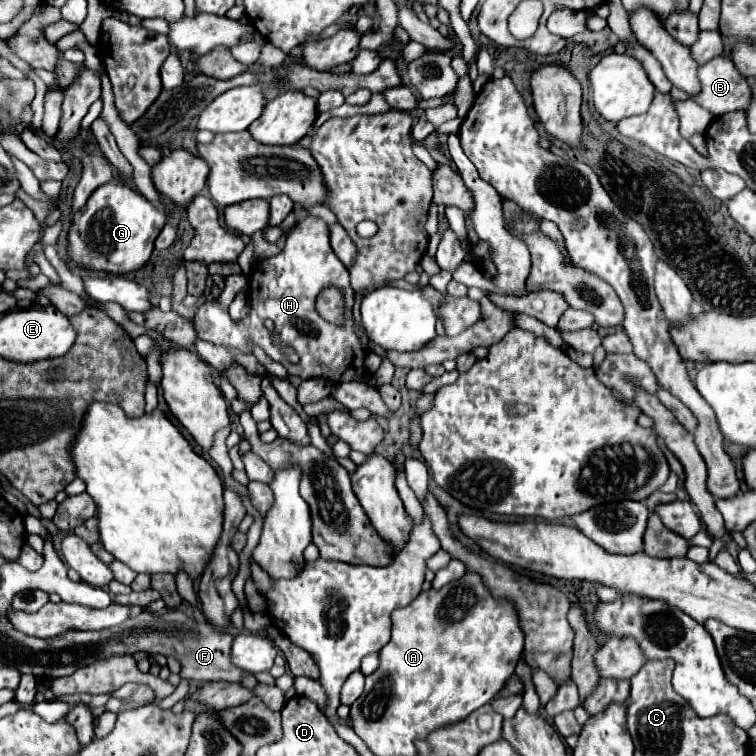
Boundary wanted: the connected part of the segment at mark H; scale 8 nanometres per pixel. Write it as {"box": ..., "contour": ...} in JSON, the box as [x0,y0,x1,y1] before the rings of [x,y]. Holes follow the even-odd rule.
{"box":[196,217,368,383],"contour":[[[306,217],[300,223],[296,223],[286,239],[284,249],[270,257],[262,259],[254,265],[254,271],[250,275],[250,311],[242,321],[232,323],[232,317],[226,307],[220,305],[218,299],[208,301],[202,305],[196,313],[196,331],[198,337],[220,345],[228,349],[236,349],[240,353],[250,355],[252,345],[260,347],[270,359],[282,363],[290,375],[300,377],[302,381],[306,379],[328,379],[334,383],[350,383],[350,381],[360,381],[368,369],[366,369],[366,351],[356,335],[354,321],[348,321],[344,327],[332,325],[324,321],[316,309],[316,297],[318,293],[326,287],[334,285],[344,291],[346,303],[354,301],[354,289],[350,289],[350,279],[348,279],[348,269],[338,261],[334,255],[330,241],[328,241],[328,225],[322,219],[316,217]],[[266,323],[274,325],[274,331],[266,327]],[[272,335],[280,337],[280,343],[292,347],[300,363],[292,365],[282,349],[272,341]]]}

